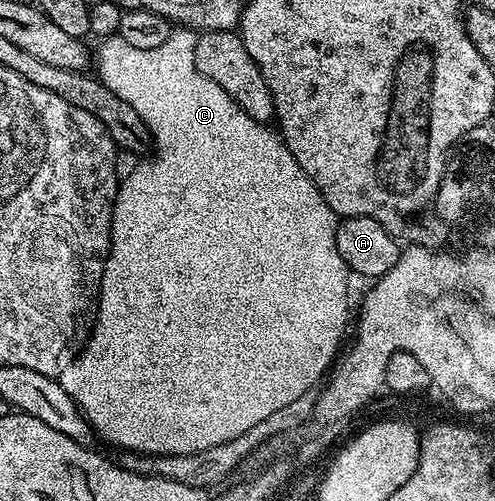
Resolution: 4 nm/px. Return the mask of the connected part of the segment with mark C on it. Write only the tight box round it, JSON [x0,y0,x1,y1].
[58,27,349,454]

